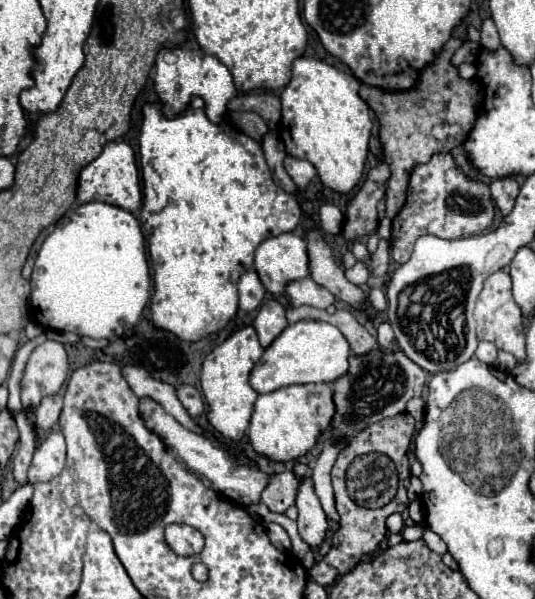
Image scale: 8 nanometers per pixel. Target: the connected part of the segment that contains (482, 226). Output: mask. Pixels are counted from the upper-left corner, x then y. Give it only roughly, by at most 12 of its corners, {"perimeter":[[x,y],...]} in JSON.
{"perimeter":[[450,152],[410,174],[390,252],[408,262],[416,238],[474,236],[496,206],[488,184]]}

